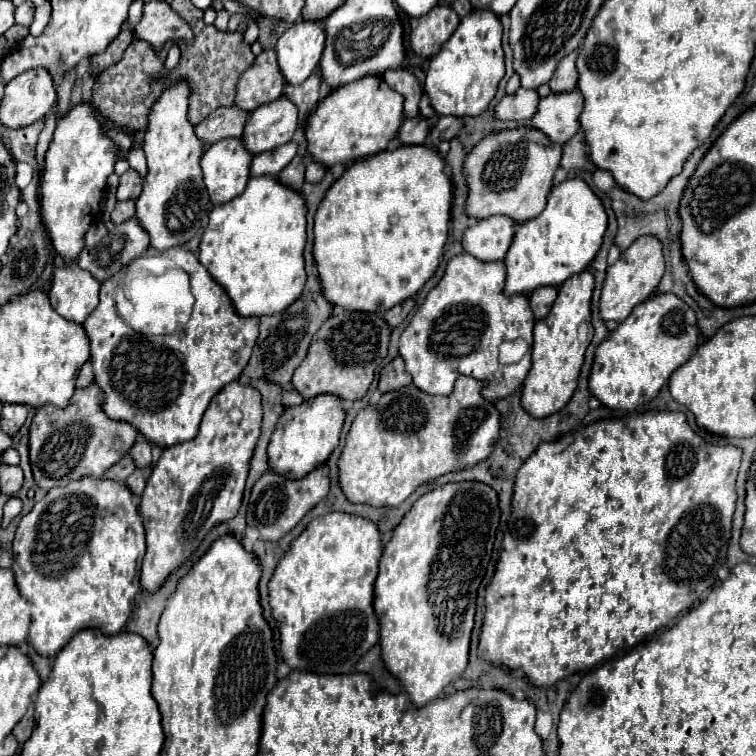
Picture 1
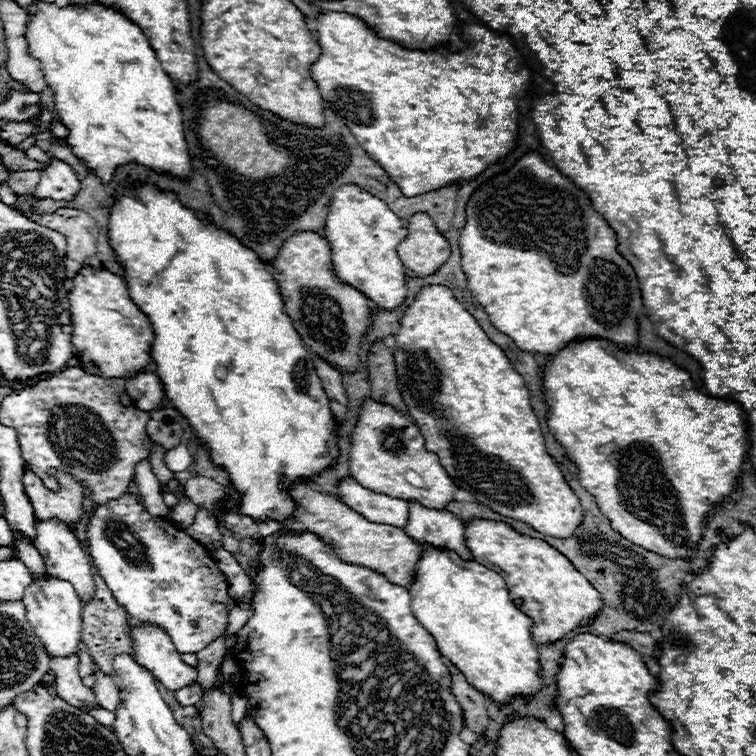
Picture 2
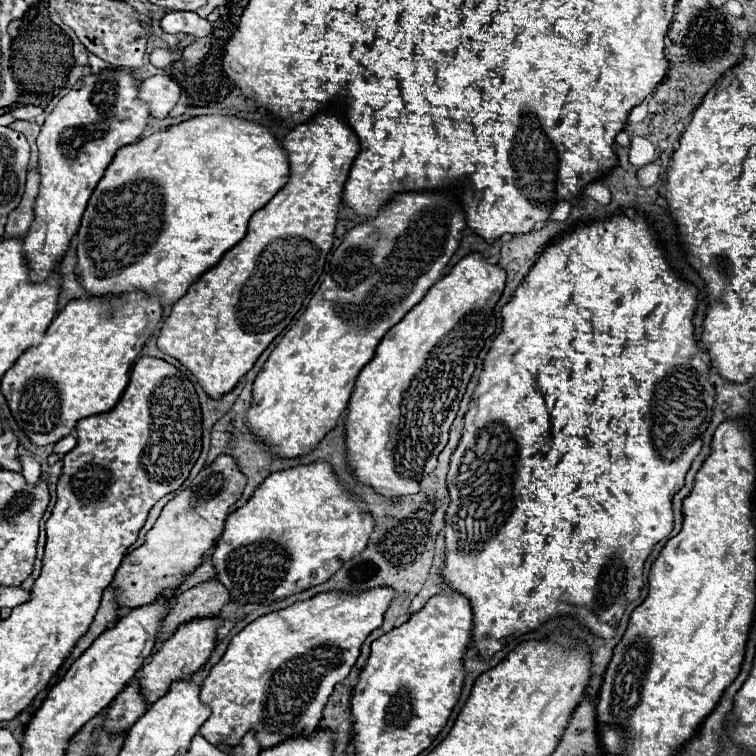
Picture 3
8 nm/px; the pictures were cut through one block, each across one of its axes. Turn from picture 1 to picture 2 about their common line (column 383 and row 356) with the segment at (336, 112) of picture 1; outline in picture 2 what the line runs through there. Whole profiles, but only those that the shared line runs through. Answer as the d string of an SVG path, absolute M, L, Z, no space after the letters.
M84 268L74 276L74 288L68 294L72 314L72 348L80 356L80 366L94 376L126 378L142 372L150 362L150 342L154 332L150 320L128 296L126 282L108 270L92 272Z

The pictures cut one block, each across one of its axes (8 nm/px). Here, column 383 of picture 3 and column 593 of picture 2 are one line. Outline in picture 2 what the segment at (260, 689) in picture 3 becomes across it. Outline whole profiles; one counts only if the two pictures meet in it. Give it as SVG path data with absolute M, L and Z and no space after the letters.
M472 520L470 524L466 524L466 542L470 546L470 550L474 552L474 560L478 564L484 564L490 570L502 572L504 576L508 576L510 580L506 580L512 602L516 604L518 610L526 612L526 616L530 616L534 620L534 628L532 628L532 636L538 644L546 644L546 642L556 642L560 638L564 638L568 632L572 632L578 626L586 626L590 624L596 614L602 610L602 598L600 594L592 588L592 584L570 564L570 560L566 560L566 556L562 556L558 550L554 550L552 546L548 546L542 540L530 538L530 536L522 536L518 532L514 532L508 524L504 522L494 522L494 520Z

